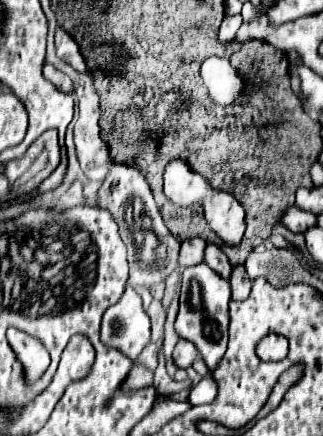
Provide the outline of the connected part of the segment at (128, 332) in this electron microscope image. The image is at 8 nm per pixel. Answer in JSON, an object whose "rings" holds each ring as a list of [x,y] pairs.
{"rings":[[[126,287],[122,299],[104,313],[102,341],[120,349],[132,361],[148,345],[150,319],[142,307],[140,295],[132,287]]]}

